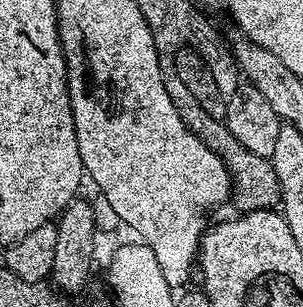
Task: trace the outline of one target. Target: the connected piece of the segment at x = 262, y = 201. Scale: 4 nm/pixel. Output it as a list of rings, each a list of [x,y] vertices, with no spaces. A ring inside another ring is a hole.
[[[195,100],[194,108],[190,108],[190,104],[178,104],[176,114],[180,114],[180,118],[186,116],[184,126],[188,126],[188,130],[200,137],[204,146],[208,146],[208,150],[212,150],[224,162],[224,166],[230,172],[232,200],[233,203],[239,204],[239,209],[254,212],[257,208],[273,209],[279,203],[282,191],[273,164],[267,157],[252,154],[252,150],[240,146],[232,130],[226,128],[225,120],[212,118],[212,114],[208,114],[208,110],[204,110],[204,106],[200,106],[200,102]],[[214,132],[220,132],[219,136]]]

